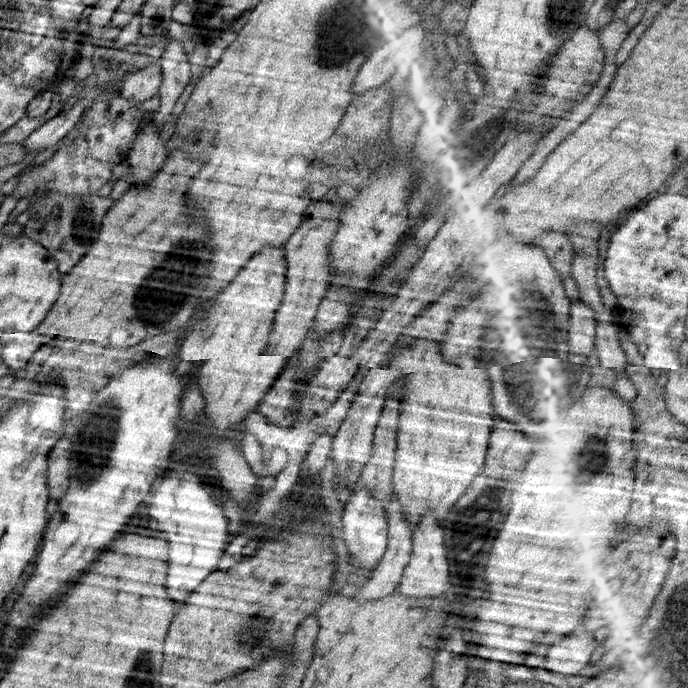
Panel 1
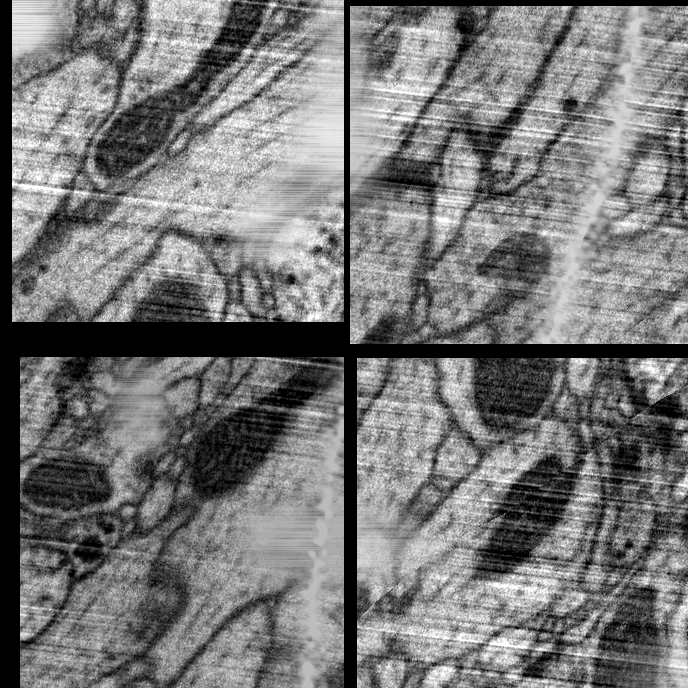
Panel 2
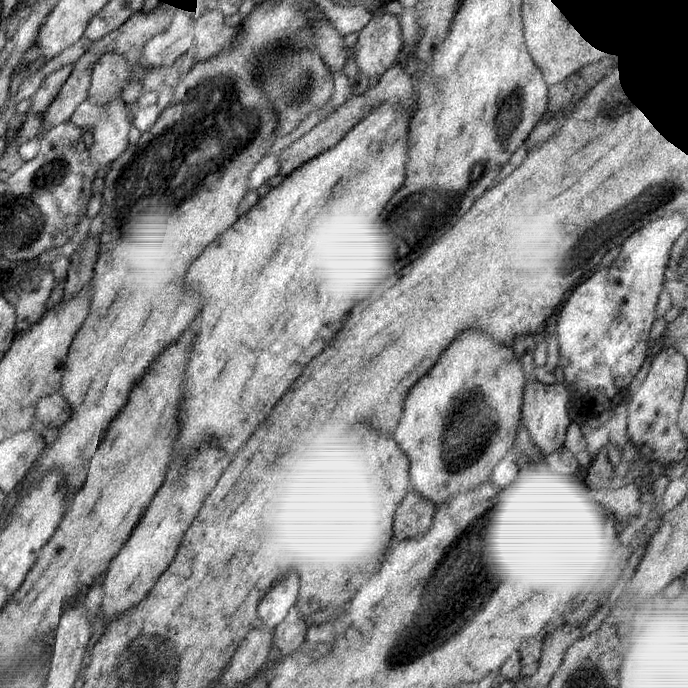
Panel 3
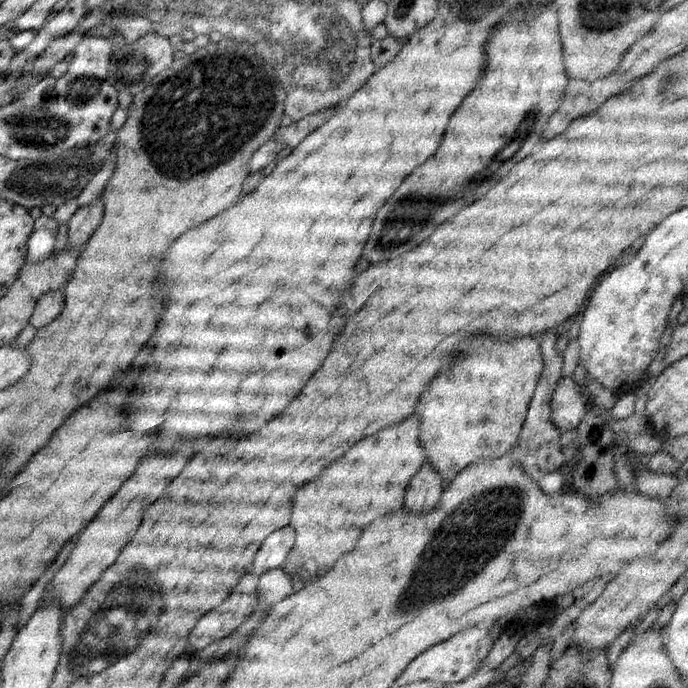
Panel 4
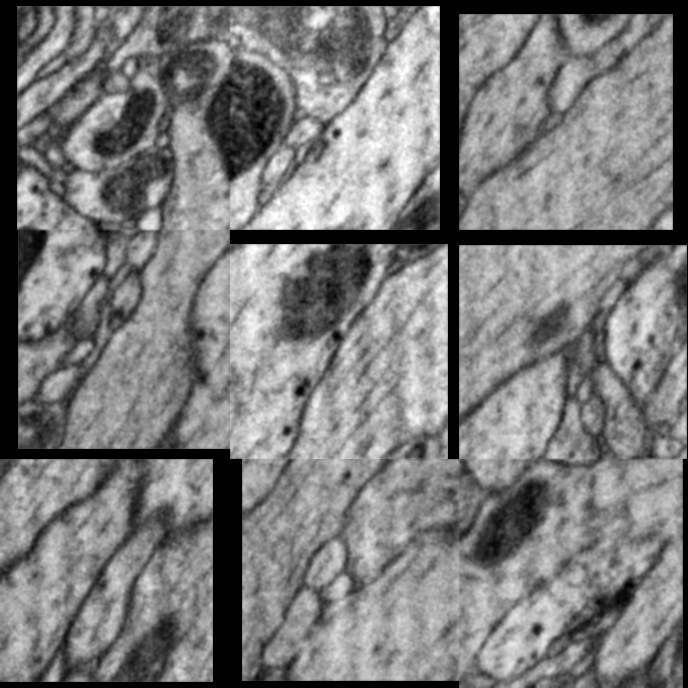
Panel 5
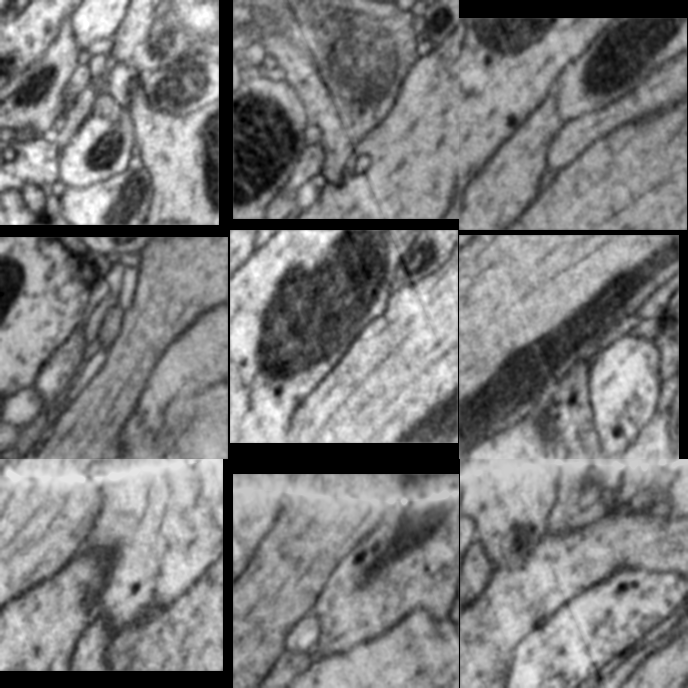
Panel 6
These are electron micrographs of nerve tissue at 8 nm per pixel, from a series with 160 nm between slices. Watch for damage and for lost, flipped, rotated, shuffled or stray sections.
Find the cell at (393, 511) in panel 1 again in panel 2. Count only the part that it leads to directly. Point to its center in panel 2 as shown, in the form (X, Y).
(642, 219)

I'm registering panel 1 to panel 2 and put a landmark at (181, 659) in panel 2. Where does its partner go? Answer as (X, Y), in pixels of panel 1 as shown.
(182, 342)

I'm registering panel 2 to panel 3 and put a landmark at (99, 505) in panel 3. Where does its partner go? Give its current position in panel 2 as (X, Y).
(471, 103)

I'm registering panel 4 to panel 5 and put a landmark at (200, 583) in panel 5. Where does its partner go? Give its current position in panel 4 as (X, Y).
(162, 572)

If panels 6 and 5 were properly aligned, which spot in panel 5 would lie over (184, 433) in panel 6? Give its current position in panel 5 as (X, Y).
(211, 385)

